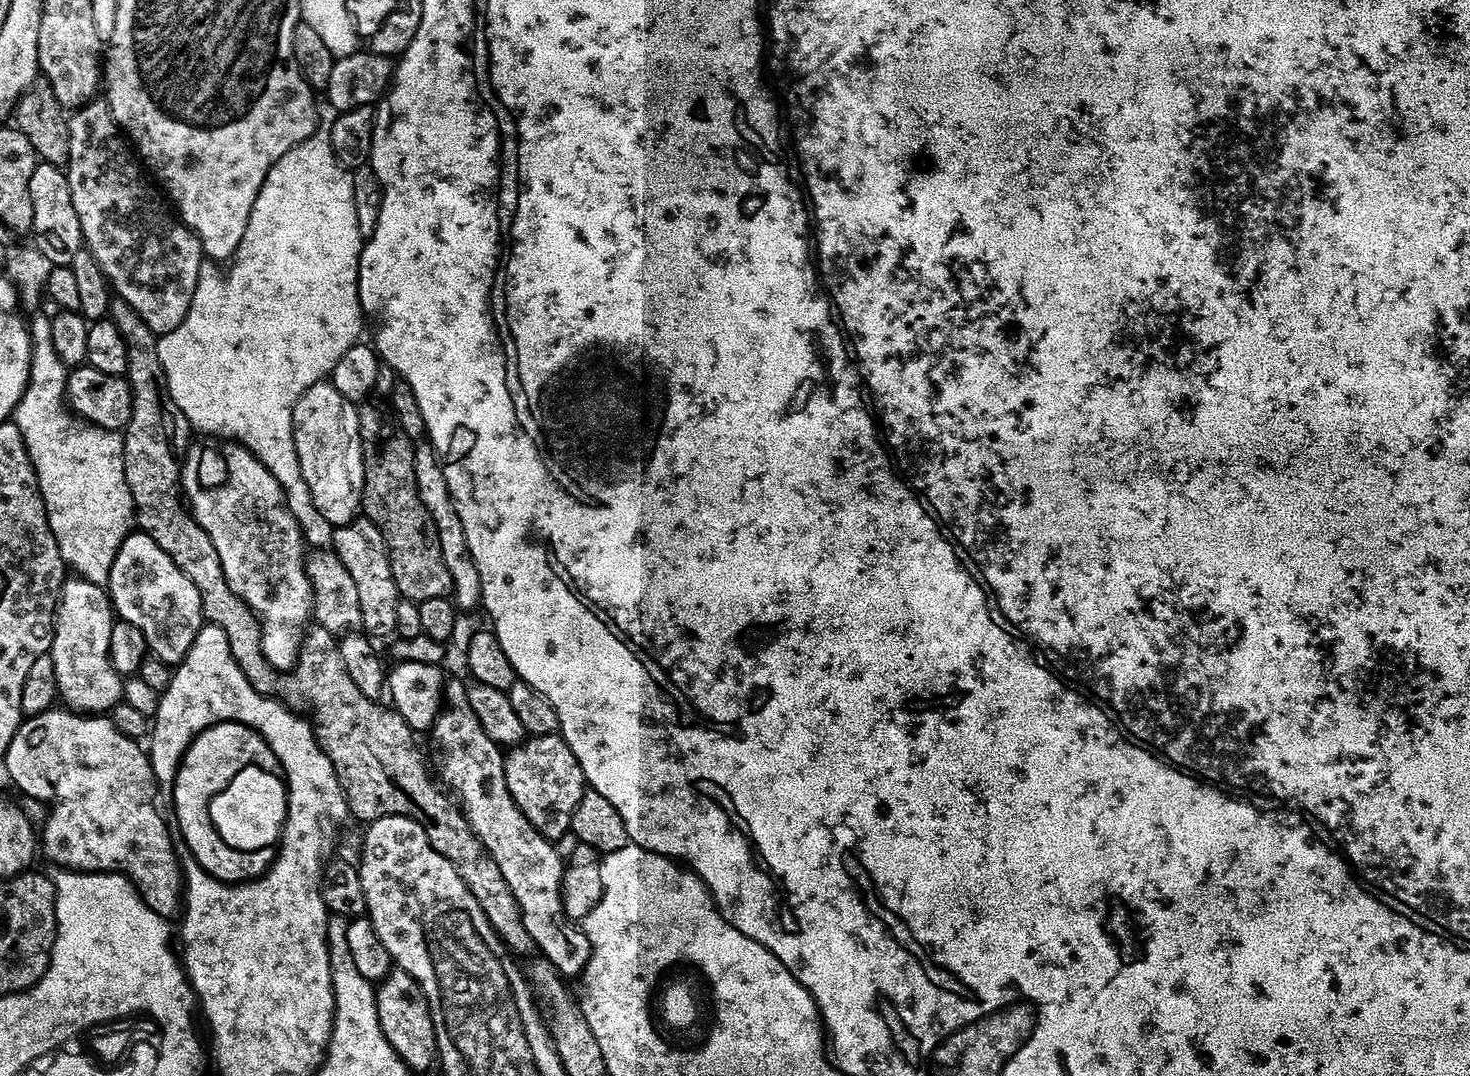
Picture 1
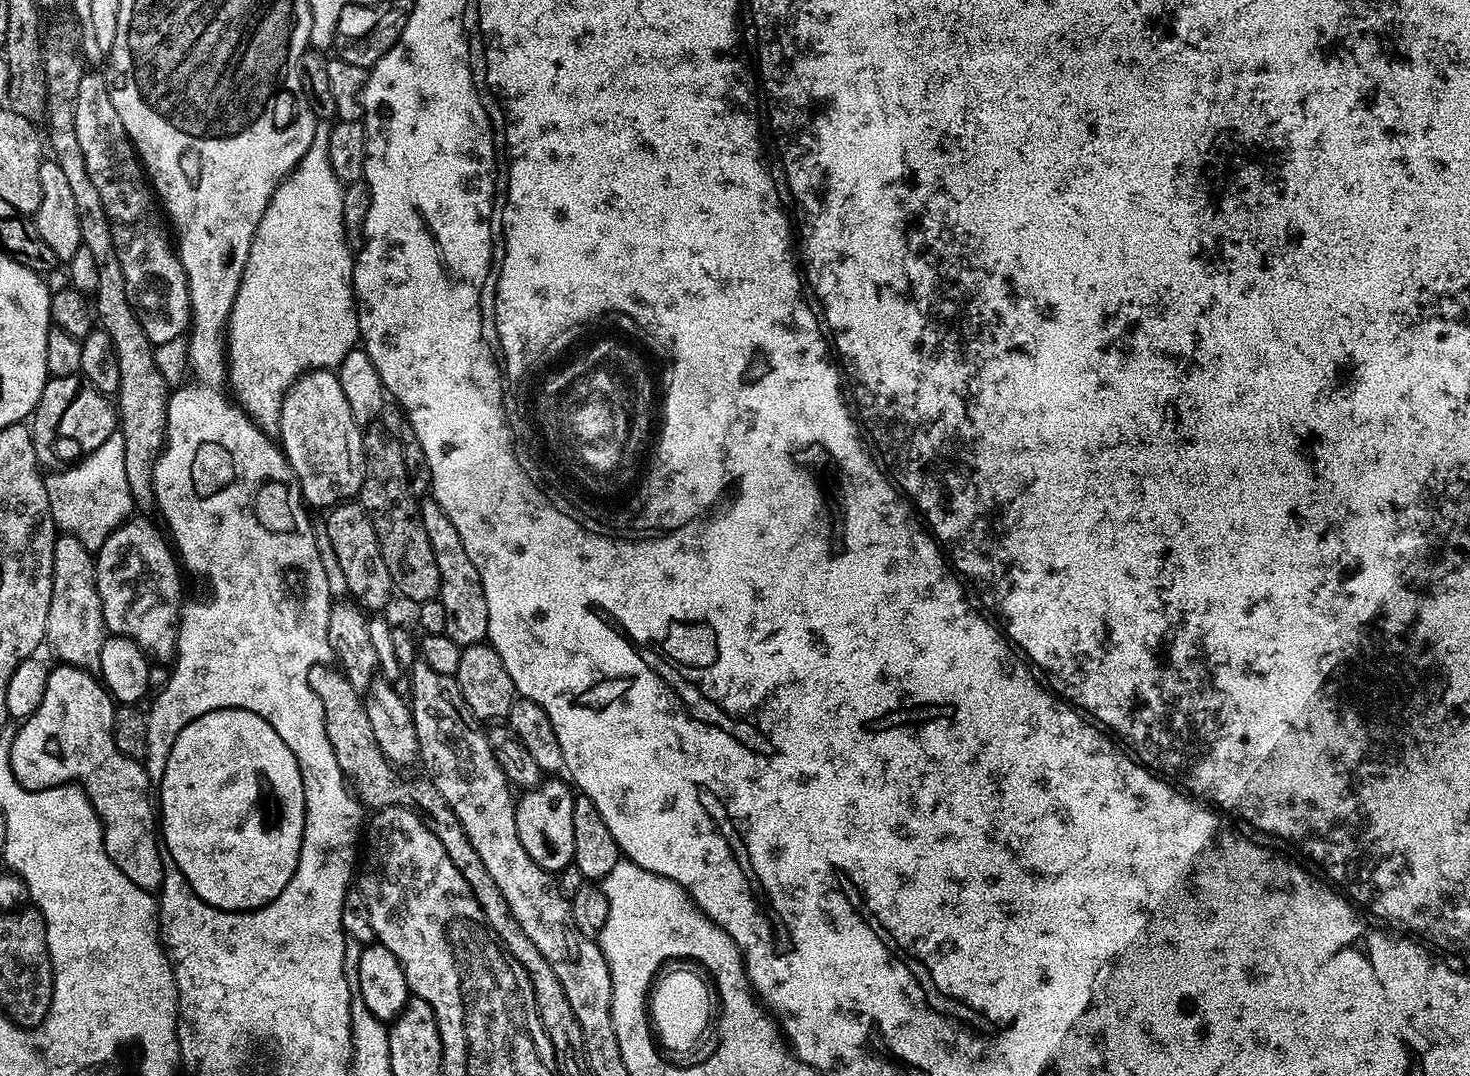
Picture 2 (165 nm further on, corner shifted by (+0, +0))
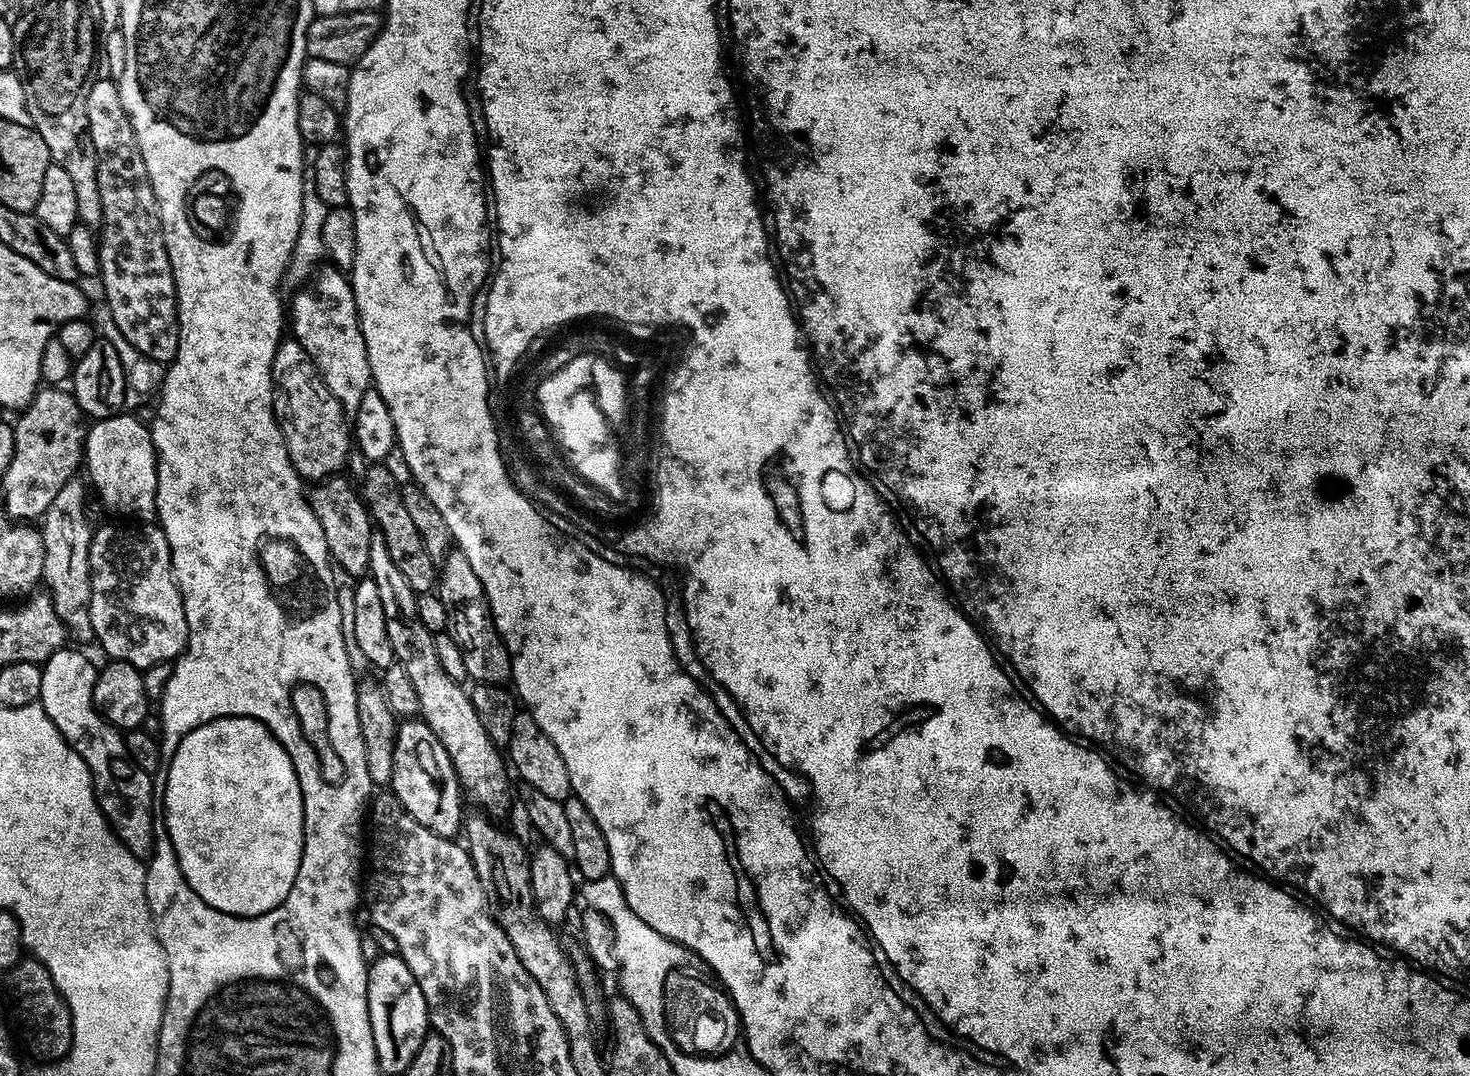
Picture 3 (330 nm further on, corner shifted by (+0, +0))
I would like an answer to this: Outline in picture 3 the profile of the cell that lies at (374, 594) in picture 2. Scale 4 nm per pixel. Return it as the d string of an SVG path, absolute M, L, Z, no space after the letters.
M344 474L327 476L313 487L316 489L311 489L310 503L318 518L318 526L322 526L322 534L326 537L326 546L333 565L341 573L344 571L346 575L352 576L348 578L360 578L368 570L374 525L368 515L367 504L364 503L361 493L352 489L351 482L353 483Z

